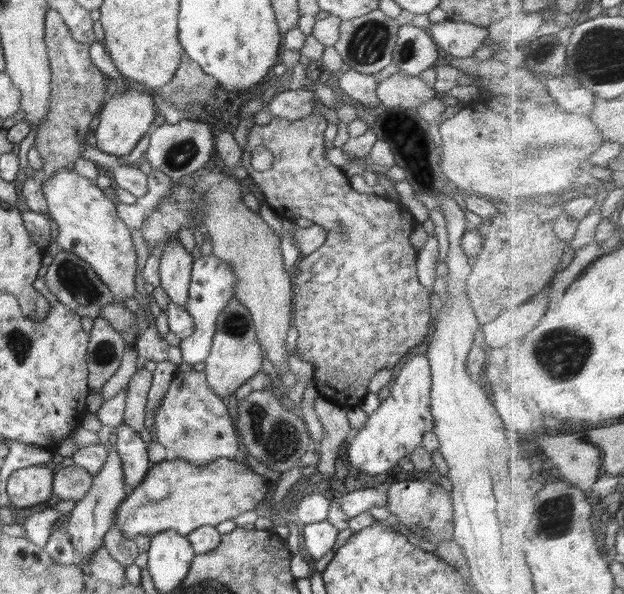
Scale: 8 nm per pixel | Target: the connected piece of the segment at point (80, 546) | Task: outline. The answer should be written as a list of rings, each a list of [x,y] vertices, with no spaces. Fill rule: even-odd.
[[[108,445],[107,462],[101,466],[101,470],[97,475],[93,476],[91,488],[86,497],[83,497],[70,512],[70,516],[63,522],[63,531],[71,539],[73,548],[78,554],[78,567],[87,572],[87,567],[90,565],[90,560],[93,555],[104,547],[103,539],[114,525],[116,518],[116,509],[127,497],[125,474],[123,474],[123,466],[121,466],[121,456],[115,450],[113,445]]]

